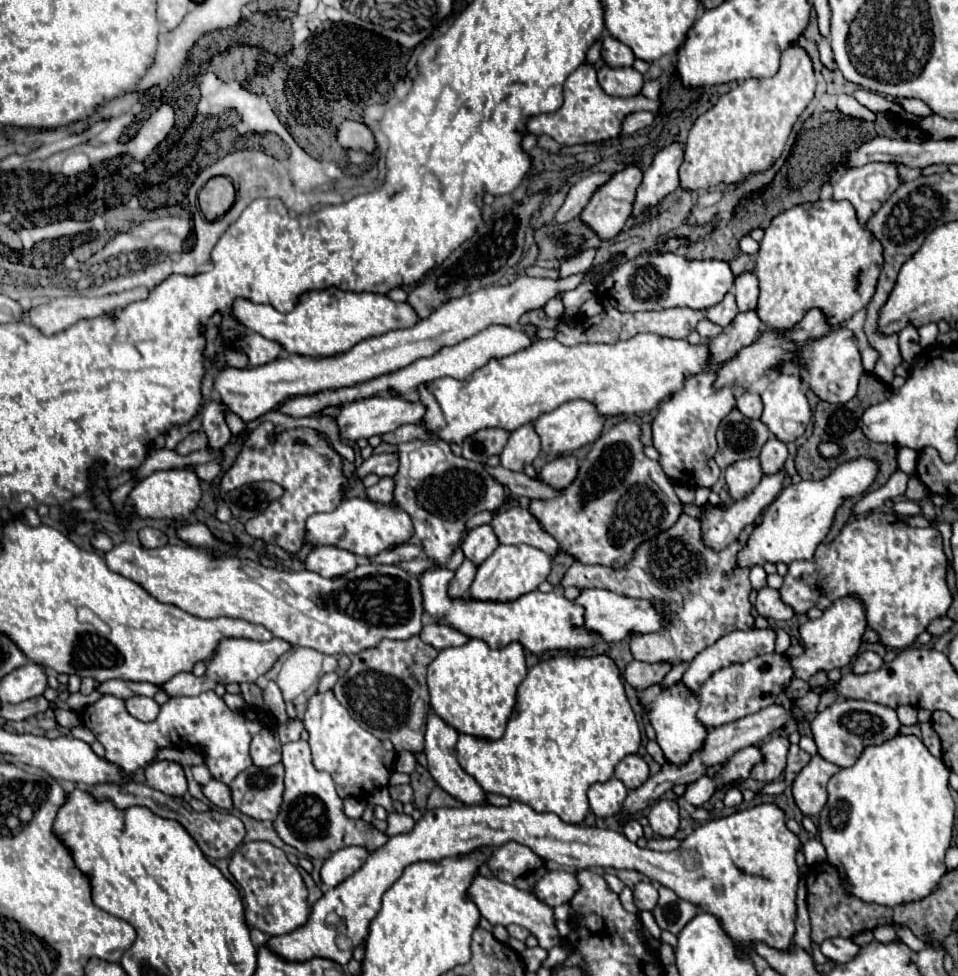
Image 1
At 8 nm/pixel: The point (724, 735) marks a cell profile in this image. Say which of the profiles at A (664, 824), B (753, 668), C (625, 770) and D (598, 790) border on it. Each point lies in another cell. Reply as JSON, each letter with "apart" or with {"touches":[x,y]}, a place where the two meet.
{"A":{"touches":[656,801]},"B":{"touches":[741,717]},"C":{"touches":[639,785]},"D":{"touches":[623,801]}}

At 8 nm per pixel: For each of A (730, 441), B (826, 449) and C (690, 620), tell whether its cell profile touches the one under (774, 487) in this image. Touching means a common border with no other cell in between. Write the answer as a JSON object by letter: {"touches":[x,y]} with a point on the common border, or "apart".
{"A":"apart","B":"apart","C":{"touches":[711,548]}}

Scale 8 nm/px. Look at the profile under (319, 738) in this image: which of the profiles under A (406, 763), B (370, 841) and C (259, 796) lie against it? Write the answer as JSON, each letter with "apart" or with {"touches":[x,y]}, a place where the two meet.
{"A":{"touches":[393,761]},"B":{"touches":[323,771]},"C":"apart"}

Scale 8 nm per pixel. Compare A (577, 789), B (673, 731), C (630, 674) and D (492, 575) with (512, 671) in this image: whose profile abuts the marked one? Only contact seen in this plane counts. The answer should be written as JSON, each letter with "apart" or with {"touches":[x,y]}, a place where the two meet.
{"A":{"touches":[506,722]},"B":"apart","C":"apart","D":"apart"}

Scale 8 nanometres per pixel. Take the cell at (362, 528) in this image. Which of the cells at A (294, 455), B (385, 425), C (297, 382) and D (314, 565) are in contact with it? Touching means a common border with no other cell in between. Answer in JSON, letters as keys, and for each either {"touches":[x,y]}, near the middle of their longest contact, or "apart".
{"A":{"touches":[312,514]},"B":"apart","C":"apart","D":{"touches":[339,548]}}

